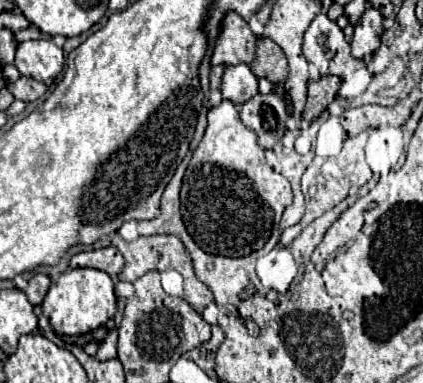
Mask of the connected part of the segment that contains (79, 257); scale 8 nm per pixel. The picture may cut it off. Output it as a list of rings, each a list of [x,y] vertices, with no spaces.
[[[109,246],[109,248],[101,248],[101,250],[91,250],[91,252],[79,252],[71,258],[71,268],[85,268],[85,266],[103,270],[111,278],[115,278],[123,270],[125,260],[117,248]]]

